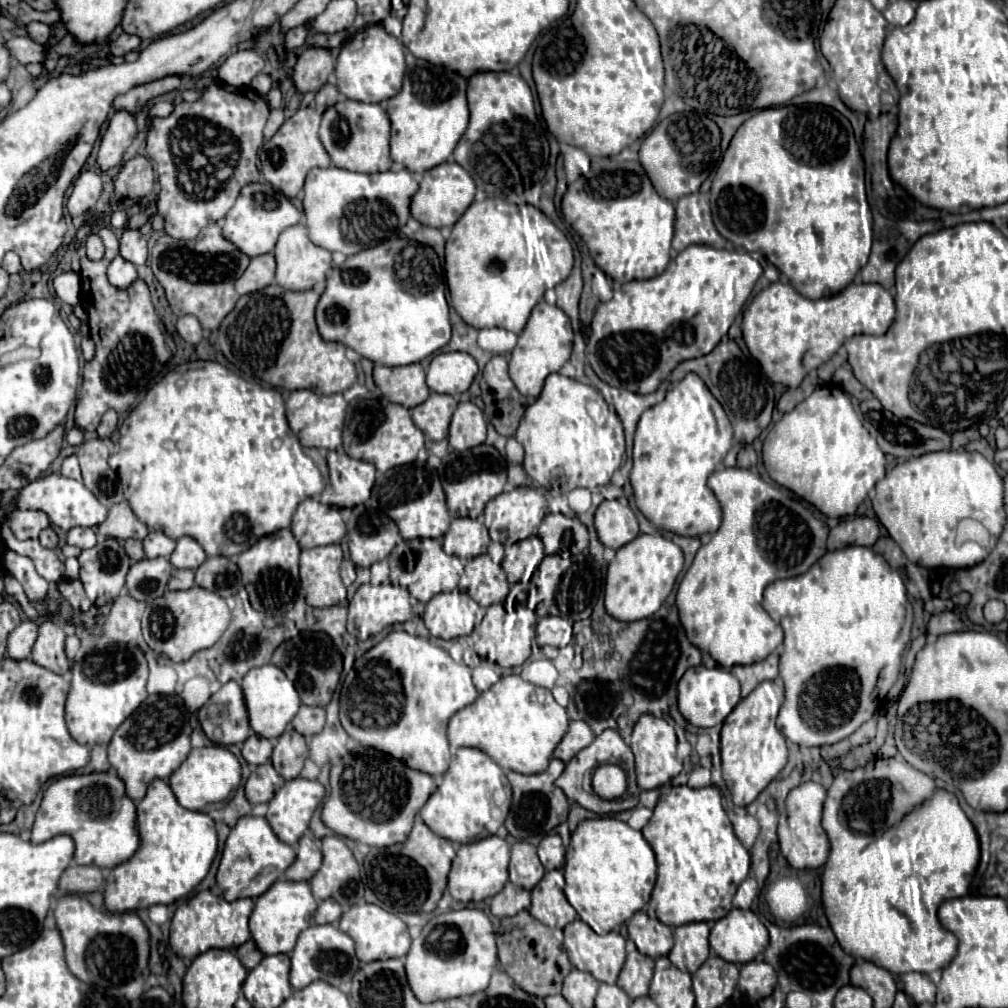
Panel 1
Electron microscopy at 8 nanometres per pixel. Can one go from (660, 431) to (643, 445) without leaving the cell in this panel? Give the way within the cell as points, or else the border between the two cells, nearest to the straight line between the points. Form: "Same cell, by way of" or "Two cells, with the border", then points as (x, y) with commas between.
Same cell, by way of (651, 439)

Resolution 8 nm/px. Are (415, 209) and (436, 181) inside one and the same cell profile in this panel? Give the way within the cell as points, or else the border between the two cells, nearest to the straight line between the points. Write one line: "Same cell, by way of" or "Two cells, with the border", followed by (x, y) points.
Same cell, by way of (435, 202)

